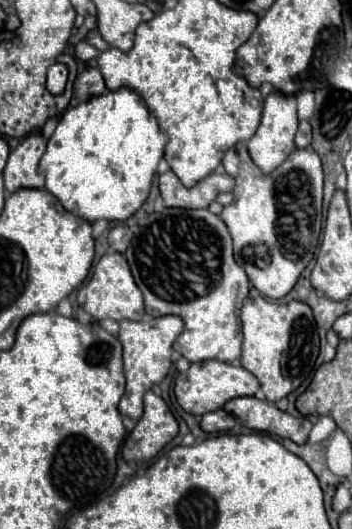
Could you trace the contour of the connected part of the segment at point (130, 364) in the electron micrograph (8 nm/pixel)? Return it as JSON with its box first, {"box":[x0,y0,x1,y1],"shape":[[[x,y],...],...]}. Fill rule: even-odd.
{"box":[120,315,184,419],"shape":[[[164,315],[156,319],[144,321],[120,321],[120,343],[124,347],[124,375],[126,375],[126,391],[120,399],[120,413],[132,419],[142,417],[142,395],[156,383],[160,383],[172,365],[172,343],[182,333],[184,323],[176,315]]]}

